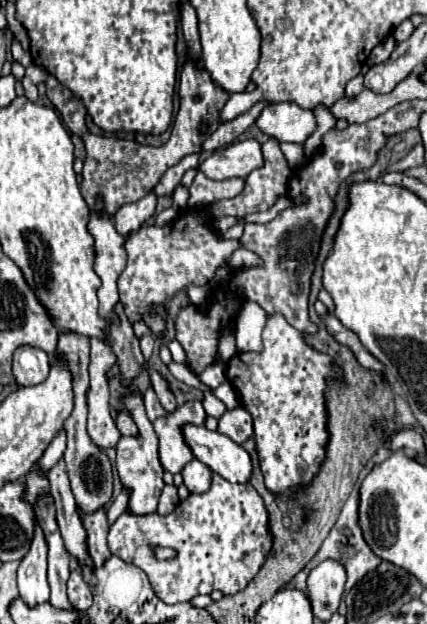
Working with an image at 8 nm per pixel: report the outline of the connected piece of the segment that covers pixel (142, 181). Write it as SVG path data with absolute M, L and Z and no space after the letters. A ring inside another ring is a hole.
M186 55L186 61L180 71L180 109L174 119L172 135L162 147L146 149L146 145L140 145L136 141L88 133L86 131L87 110L82 99L72 99L74 97L72 91L66 85L62 85L54 75L48 75L46 87L48 87L50 101L60 111L68 129L72 133L78 133L86 145L86 161L84 161L82 185L80 185L82 195L88 205L94 205L96 193L102 193L106 211L110 215L114 215L116 209L120 209L122 205L134 203L140 197L148 195L148 191L152 191L152 187L158 183L158 179L164 175L164 171L172 165L176 165L184 155L200 153L202 141L208 139L222 125L220 113L222 113L224 103L230 97L230 93L226 89L222 89L220 85L216 85L212 81L210 73L204 67L198 67L196 61L190 55Z

